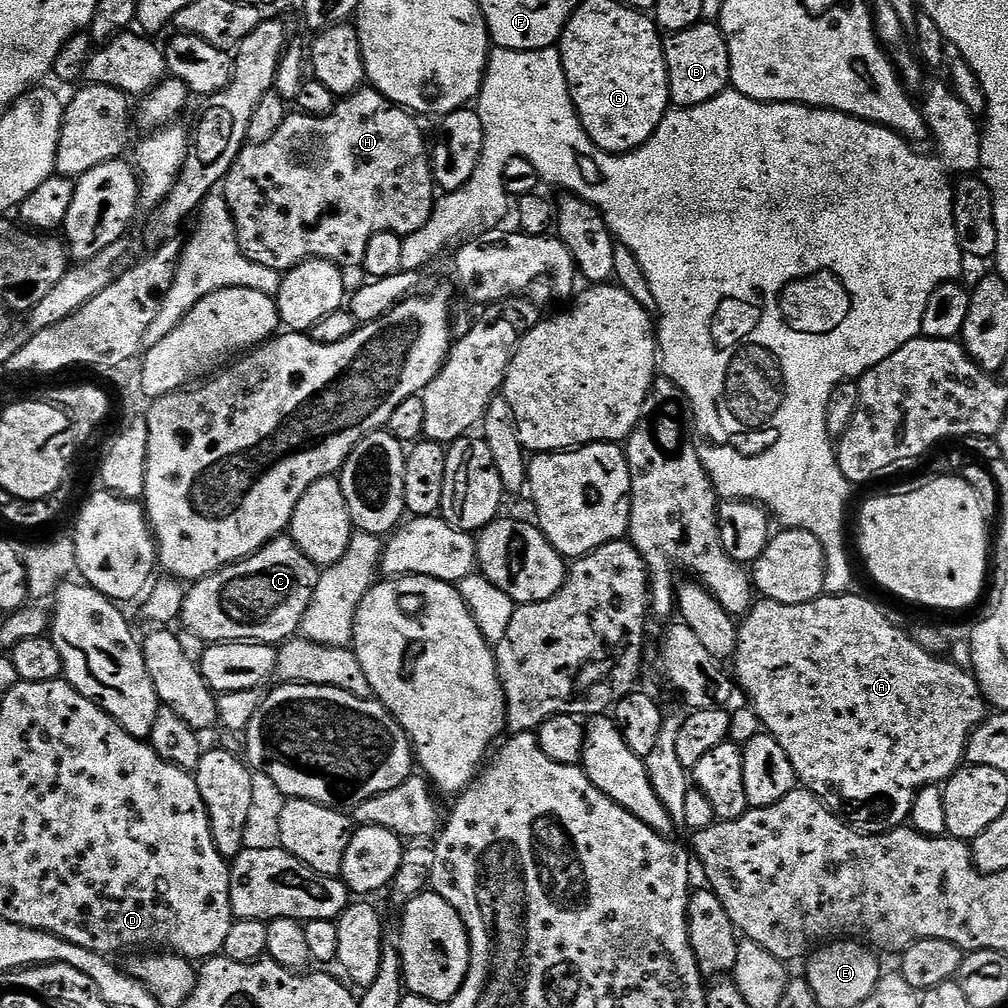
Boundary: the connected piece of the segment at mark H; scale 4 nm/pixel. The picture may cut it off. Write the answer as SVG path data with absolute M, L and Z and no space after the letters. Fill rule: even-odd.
M371 86L361 87L360 91L345 96L336 107L326 116L310 116L299 110L288 114L282 126L278 126L274 138L270 142L248 144L238 154L234 166L228 171L222 191L230 214L234 218L234 226L238 234L238 242L242 246L244 256L262 266L274 269L275 272L285 273L311 258L314 260L328 260L332 264L339 264L341 269L359 269L366 258L366 242L374 238L376 232L397 232L400 236L410 236L418 231L432 217L432 209L438 200L438 189L432 178L432 161L430 159L429 141L424 141L424 132L416 125L417 117L407 108L399 108L391 104L387 98Z

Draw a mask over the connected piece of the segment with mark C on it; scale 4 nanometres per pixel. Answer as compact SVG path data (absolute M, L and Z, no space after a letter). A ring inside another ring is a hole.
M287 535L277 536L253 556L193 583L184 594L183 627L198 634L198 638L202 638L207 645L283 645L300 632L300 623L306 614L306 606L310 606L310 598L314 598L314 586L318 586L320 574L321 569L317 568L314 562L310 562L306 554L302 554L302 550L292 539Z

